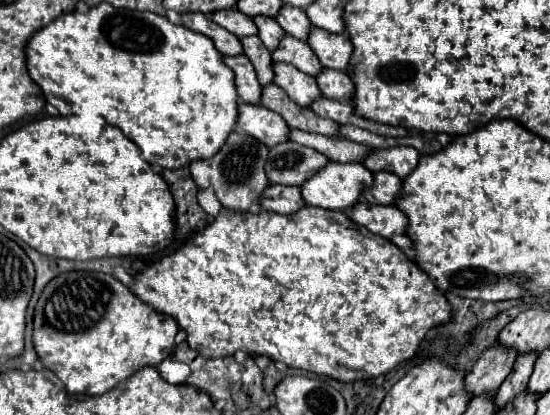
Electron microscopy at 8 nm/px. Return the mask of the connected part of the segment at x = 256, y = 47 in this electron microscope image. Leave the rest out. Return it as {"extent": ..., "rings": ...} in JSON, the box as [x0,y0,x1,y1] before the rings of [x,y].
{"extent":[239,36,273,86],"rings":[[[241,36],[239,42],[243,46],[243,54],[251,60],[251,64],[255,66],[255,72],[259,74],[259,84],[261,86],[273,84],[271,52],[261,44],[259,36]]]}

